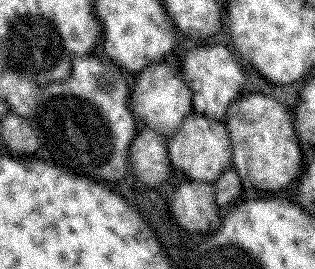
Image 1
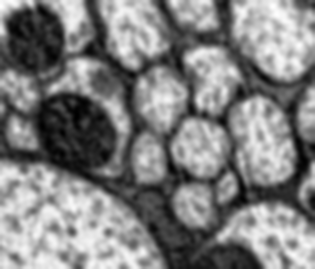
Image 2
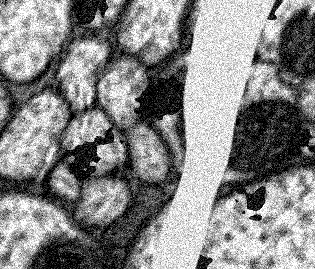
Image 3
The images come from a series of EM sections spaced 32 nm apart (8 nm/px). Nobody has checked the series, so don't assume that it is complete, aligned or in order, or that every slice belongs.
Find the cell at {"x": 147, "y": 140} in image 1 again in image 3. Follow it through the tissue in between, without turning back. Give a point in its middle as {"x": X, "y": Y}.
{"x": 149, "y": 162}

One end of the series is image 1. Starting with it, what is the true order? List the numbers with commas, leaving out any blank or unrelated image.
1, 2, 3

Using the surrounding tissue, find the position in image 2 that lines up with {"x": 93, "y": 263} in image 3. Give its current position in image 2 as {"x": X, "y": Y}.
{"x": 200, "y": 268}

